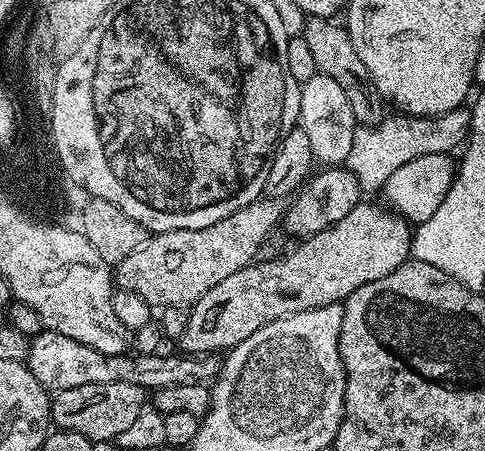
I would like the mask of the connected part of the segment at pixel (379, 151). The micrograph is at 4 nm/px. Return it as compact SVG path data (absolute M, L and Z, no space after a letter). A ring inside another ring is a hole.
M418 116L384 117L375 126L360 125L353 136L352 148L345 163L347 169L357 176L360 191L382 191L384 184L409 160L417 156L434 154L451 154L463 142L463 126L459 122L447 122L446 117L439 116L434 120L424 120Z

